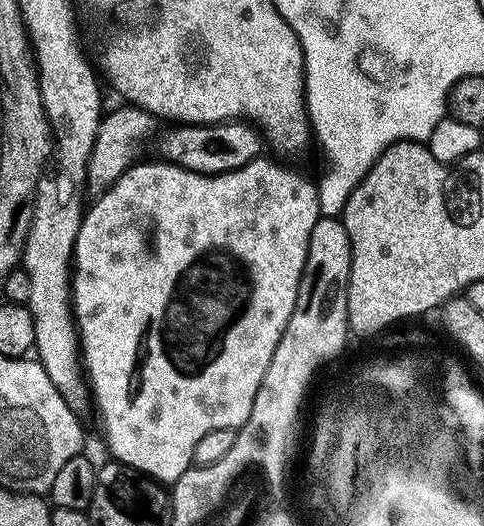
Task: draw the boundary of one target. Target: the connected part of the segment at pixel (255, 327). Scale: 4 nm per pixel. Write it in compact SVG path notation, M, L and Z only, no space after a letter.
M269 156L257 157L252 163L240 167L236 171L227 173L217 173L209 177L203 173L193 173L179 165L171 165L168 161L153 159L154 161L143 160L135 163L126 170L120 179L107 191L97 198L94 206L85 210L82 218L82 226L76 235L74 244L74 259L72 262L72 308L74 320L80 330L80 356L84 362L84 372L88 378L88 388L92 394L93 404L98 405L98 413L102 416L102 425L106 428L106 445L110 448L110 453L118 461L123 461L126 465L131 465L134 469L139 469L142 473L154 477L158 483L173 483L184 475L194 465L194 452L196 443L208 435L208 431L220 431L221 429L241 429L242 425L250 418L252 403L256 399L256 391L260 391L260 379L264 379L264 371L268 371L268 363L272 363L272 351L276 351L276 343L280 343L280 335L292 315L292 307L296 307L296 295L300 287L300 279L304 271L304 263L308 259L308 239L312 235L312 227L316 227L320 216L318 211L318 186L313 180L309 181L306 177L301 177L294 169L285 169L278 161L269 161Z

